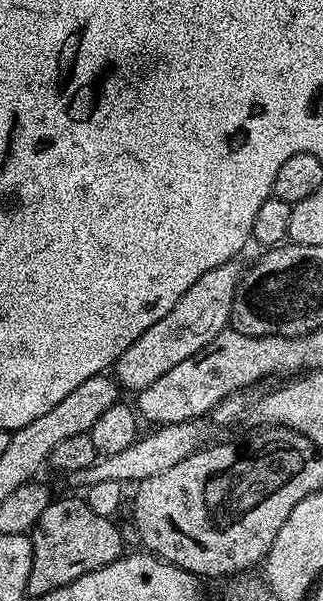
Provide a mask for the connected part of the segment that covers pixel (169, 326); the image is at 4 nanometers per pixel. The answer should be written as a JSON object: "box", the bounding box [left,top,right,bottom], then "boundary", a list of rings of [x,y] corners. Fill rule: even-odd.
{"box":[114,260,242,391],"boundary":[[[231,260],[214,267],[214,271],[206,271],[206,275],[202,275],[202,279],[198,279],[198,283],[194,283],[194,287],[190,287],[190,291],[186,291],[182,299],[178,299],[178,303],[154,323],[154,327],[142,331],[142,335],[122,351],[114,366],[114,376],[121,390],[139,391],[150,387],[154,379],[166,375],[166,371],[182,363],[182,359],[190,359],[194,351],[202,351],[210,339],[229,328],[234,295],[242,276],[241,266],[236,264]]]}

